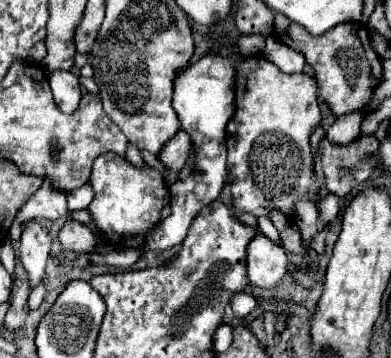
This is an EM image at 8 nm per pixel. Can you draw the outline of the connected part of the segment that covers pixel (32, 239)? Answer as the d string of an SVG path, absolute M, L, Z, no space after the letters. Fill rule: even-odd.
M28 221L26 229L22 231L20 239L20 261L24 263L32 287L36 287L44 277L44 267L50 255L52 239L44 227L40 227L36 221Z

